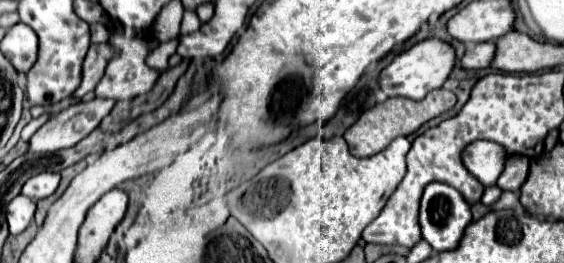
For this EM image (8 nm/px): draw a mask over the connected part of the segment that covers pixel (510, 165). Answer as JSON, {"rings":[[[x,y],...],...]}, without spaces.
{"rings":[[[520,156],[508,158],[504,172],[500,174],[496,186],[502,190],[518,190],[524,184],[524,180],[528,178],[528,170],[530,170],[528,158],[520,158]]]}

